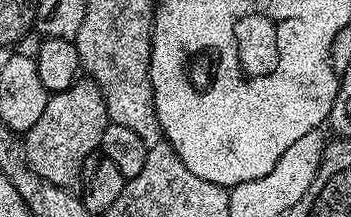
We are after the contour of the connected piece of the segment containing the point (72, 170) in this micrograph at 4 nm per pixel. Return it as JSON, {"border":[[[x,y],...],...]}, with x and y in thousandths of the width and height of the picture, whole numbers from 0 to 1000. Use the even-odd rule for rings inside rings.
{"border":[[[222,359],[191,410],[148,424],[134,465],[134,502],[123,502],[123,539],[111,539],[111,558],[100,558],[100,576],[88,576],[88,594],[68,608],[71,742],[111,816],[145,834],[162,862],[205,866],[228,829],[236,742],[248,742],[248,724],[268,714],[285,682],[293,594],[305,594],[311,567],[305,484],[293,465],[282,392],[268,364]]]}

